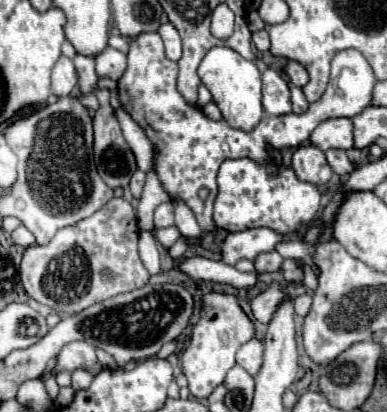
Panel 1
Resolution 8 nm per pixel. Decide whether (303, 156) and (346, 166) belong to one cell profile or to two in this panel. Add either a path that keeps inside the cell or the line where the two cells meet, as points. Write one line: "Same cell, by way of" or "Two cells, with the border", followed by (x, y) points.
Two cells, with the border (324, 152), (324, 155), (326, 156), (326, 161), (328, 162), (328, 165), (332, 168), (333, 174), (335, 176)

